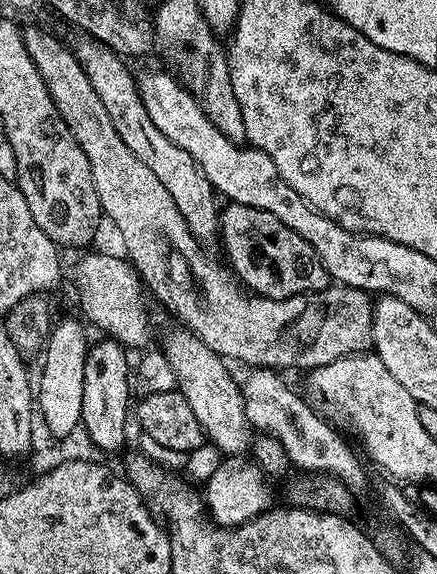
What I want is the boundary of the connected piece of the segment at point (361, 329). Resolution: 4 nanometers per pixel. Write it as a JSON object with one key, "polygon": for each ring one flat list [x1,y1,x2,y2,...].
{"polygon":[[26,25,22,31,24,45,28,47,28,55,32,55,32,63,36,63,36,71,40,71,40,79,48,87,64,123,72,131,76,143,80,143,80,151,88,155,88,163,92,171,92,179,96,187,96,195,102,204,103,214,118,228,122,236,125,256,131,265,138,270,143,286,151,294,154,293,179,317,181,324,195,333,205,345,227,362,243,361,246,367,262,366,277,371,284,369,319,369,321,365,332,363,336,359,346,357,349,353,365,350,371,344,370,328,374,306,372,297,365,289,353,289,347,285,331,284,319,293,301,293,283,301,274,301,271,297,251,295,236,280,229,268,217,265,205,253,203,242,195,239,188,223,184,223,184,215,180,215,180,207,172,203,172,195,168,195,168,187,148,171,148,167,136,155,132,155,132,147,120,139,120,131,112,127,112,115,104,111,104,103,100,103,100,95,92,87,82,64,78,62,77,52,66,45,61,45,52,34,38,25]]}

